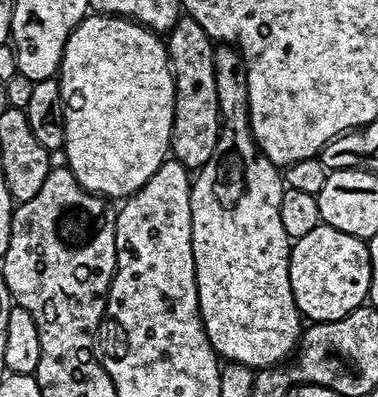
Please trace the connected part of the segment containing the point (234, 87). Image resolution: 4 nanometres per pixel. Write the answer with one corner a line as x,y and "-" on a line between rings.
220,46
214,62
214,90
218,90
220,133
218,146
206,166
195,173
190,194
194,270
198,286
198,306
210,346
221,361
241,364
253,370
275,368
295,353
300,343
302,317
290,290
288,254
290,241
282,227
282,194
285,183
277,165
260,152
250,126
250,82
246,82
246,62
240,49

